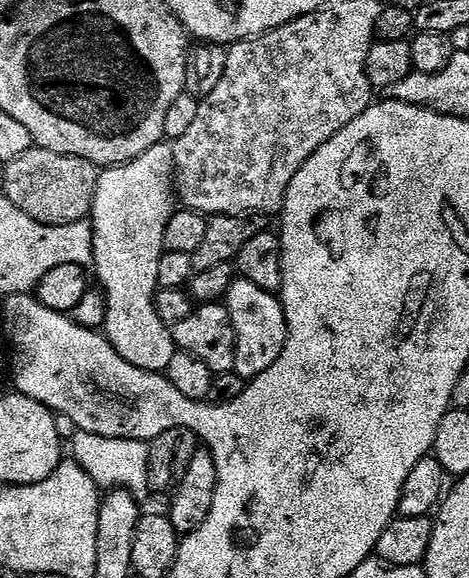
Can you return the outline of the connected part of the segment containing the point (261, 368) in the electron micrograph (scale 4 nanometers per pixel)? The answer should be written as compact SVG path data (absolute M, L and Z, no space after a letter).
M237 279L229 287L225 304L233 319L233 331L237 335L235 374L250 379L269 371L269 367L273 367L273 363L281 359L281 351L285 351L287 320L282 300L269 291L261 291L257 283Z

